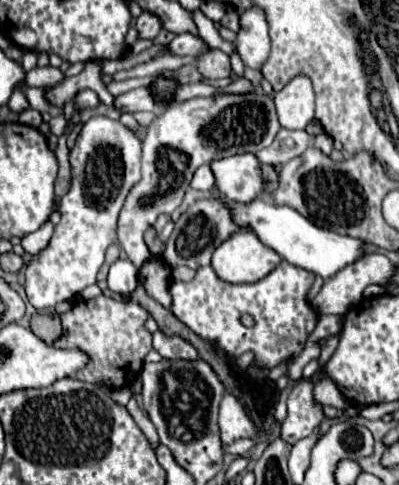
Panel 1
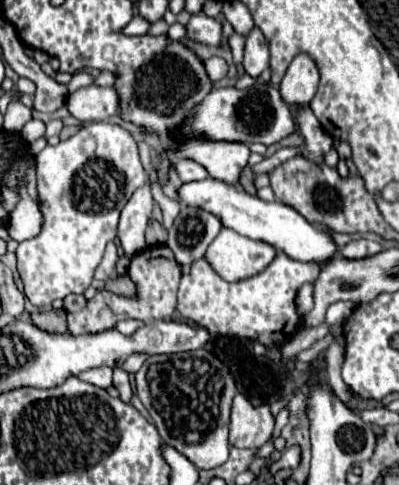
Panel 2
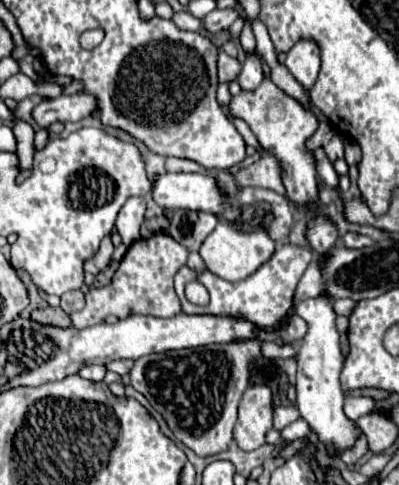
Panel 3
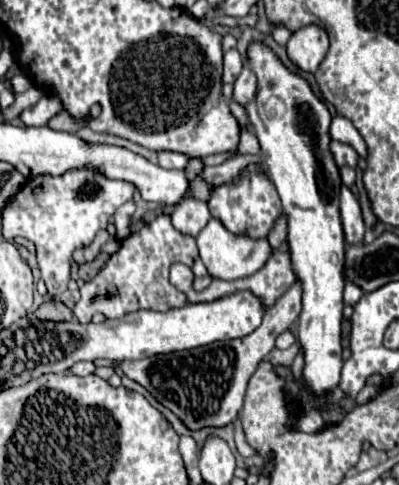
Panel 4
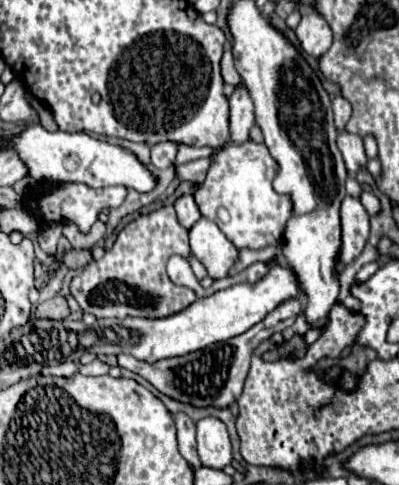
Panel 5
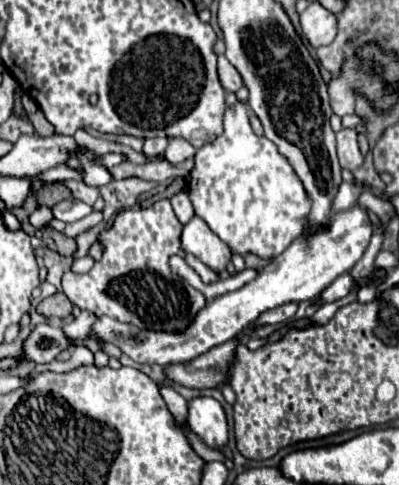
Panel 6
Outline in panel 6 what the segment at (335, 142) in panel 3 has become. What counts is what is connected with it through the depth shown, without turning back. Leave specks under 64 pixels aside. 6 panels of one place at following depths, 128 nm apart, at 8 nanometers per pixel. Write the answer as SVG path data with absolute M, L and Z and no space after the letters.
M342 128L336 134L336 150L338 150L338 160L340 160L340 166L342 168L356 170L356 168L362 166L364 156L360 154L360 148L358 148L358 142L356 142L356 132L354 130Z

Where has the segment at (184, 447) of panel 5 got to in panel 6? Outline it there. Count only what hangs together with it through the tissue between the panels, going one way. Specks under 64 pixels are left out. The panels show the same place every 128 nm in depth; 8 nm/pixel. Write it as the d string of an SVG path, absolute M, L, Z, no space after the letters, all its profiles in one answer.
M160 388L160 394L168 406L168 410L174 414L174 418L178 420L178 424L184 424L186 422L186 414L188 414L188 408L186 408L186 400L174 390L174 388Z

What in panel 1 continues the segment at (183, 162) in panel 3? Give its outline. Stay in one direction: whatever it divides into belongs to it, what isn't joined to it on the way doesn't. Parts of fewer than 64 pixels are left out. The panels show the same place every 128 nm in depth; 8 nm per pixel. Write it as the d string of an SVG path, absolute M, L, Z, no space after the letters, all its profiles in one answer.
M202 164L202 166L194 172L190 186L196 188L196 190L212 190L212 188L214 188L214 176L212 176L212 170L210 170L208 164Z

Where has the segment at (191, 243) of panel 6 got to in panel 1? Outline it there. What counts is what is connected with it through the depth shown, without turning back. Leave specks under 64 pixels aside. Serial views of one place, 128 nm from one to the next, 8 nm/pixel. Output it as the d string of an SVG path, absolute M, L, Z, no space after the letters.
M234 232L212 254L212 268L232 284L248 284L264 278L280 264L280 256L272 248L264 248L252 232Z

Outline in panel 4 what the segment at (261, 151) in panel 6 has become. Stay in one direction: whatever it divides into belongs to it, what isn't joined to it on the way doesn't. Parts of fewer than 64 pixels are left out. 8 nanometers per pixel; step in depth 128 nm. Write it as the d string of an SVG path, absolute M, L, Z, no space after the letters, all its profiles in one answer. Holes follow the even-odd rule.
M244 66L242 74L238 76L238 80L234 82L234 94L232 94L232 100L238 102L240 106L246 106L248 102L252 102L256 98L256 76L254 72ZM248 164L240 172L240 178L236 178L234 182L214 186L210 192L208 210L212 218L224 224L226 230L230 230L236 236L248 236L248 238L266 238L276 220L284 216L278 192L268 174L260 172L260 164Z

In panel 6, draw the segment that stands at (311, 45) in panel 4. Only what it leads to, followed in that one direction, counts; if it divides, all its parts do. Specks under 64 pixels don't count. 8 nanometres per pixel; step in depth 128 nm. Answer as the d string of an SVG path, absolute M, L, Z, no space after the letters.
M310 2L310 6L300 14L300 24L314 48L326 46L336 38L336 14L326 10L320 2Z

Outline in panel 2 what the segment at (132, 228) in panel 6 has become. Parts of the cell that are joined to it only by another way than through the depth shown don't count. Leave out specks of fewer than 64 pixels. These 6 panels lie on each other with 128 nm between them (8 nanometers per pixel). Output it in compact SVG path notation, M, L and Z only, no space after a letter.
M148 246L142 252L134 254L128 264L127 275L136 284L136 294L132 298L118 296L114 292L100 290L92 300L88 300L86 308L68 314L68 332L70 334L90 334L90 332L102 332L108 328L114 328L120 320L142 320L144 322L152 319L169 320L176 312L178 282L182 266L176 262L172 250L168 246Z

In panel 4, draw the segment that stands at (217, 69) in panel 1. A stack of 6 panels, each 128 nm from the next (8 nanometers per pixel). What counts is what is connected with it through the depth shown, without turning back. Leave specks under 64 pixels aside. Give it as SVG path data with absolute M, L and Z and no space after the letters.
M236 48L224 52L224 82L234 82L242 70L242 56Z

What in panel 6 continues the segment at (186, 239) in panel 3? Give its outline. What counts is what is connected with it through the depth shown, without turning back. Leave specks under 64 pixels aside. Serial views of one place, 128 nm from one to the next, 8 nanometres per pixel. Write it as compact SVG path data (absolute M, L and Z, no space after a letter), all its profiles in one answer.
M186 192L174 194L174 196L170 198L170 204L172 204L172 208L174 208L176 218L178 218L182 224L186 224L186 222L194 216L194 208L192 208L192 202L190 202L190 198L188 198Z

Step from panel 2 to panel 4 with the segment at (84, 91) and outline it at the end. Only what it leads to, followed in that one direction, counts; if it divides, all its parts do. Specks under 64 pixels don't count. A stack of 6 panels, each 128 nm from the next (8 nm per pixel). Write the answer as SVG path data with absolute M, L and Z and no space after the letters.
M42 96L42 100L20 112L20 120L26 126L46 126L46 122L62 110L62 104L56 96Z

